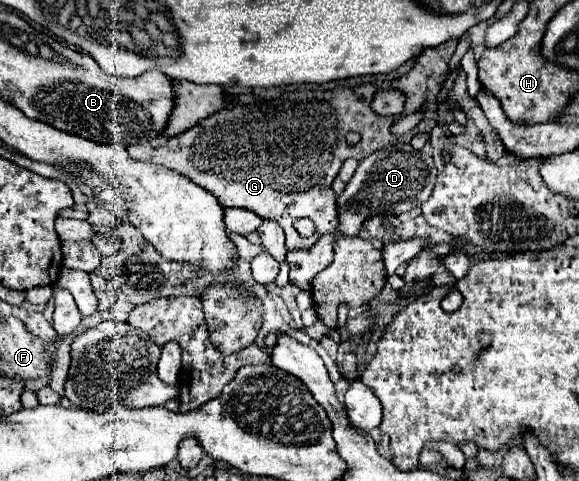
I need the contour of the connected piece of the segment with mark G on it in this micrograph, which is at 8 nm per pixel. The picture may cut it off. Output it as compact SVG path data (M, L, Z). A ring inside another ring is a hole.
M448 40L438 48L424 50L416 66L392 82L392 88L408 98L402 116L420 108L424 110L420 124L402 136L390 132L390 126L398 120L396 116L378 116L372 112L370 102L376 92L370 92L370 84L334 90L286 88L276 98L252 106L228 106L158 148L148 142L128 146L128 154L134 160L180 172L216 196L224 208L246 208L262 220L278 222L286 232L288 250L310 250L322 234L336 234L336 194L330 184L346 158L362 160L384 146L408 142L416 132L430 132L436 126L436 96L446 80L448 62L456 44L456 40ZM348 132L360 134L356 146L346 144ZM300 218L310 218L316 224L314 236L302 238L294 230L292 224Z

